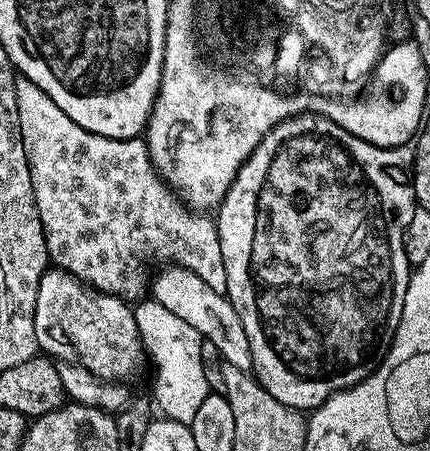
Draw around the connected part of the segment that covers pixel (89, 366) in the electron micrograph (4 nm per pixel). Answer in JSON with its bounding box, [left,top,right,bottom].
[34,269,144,383]

